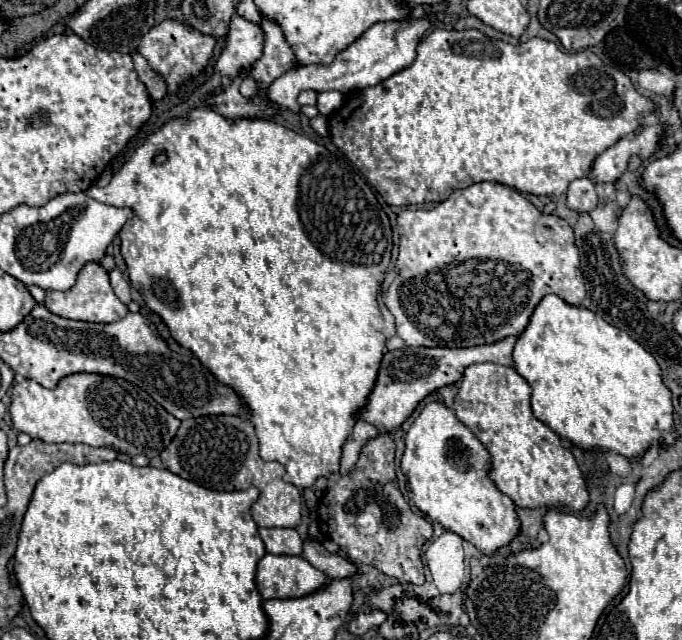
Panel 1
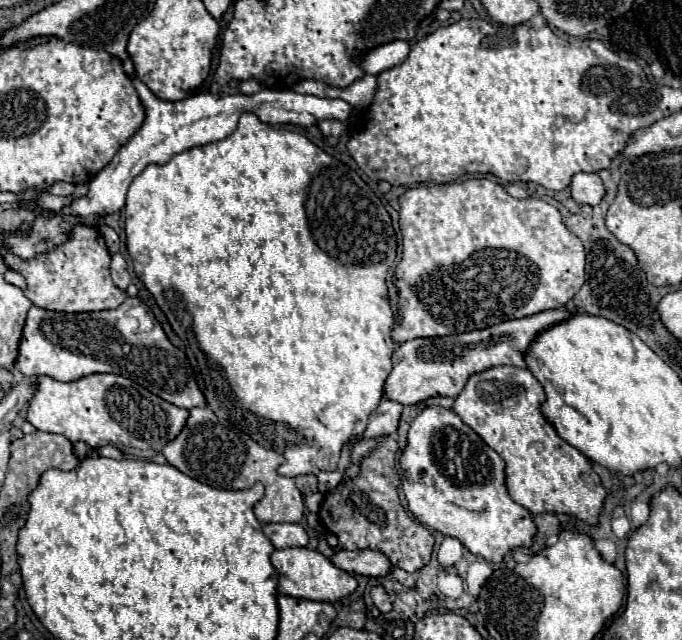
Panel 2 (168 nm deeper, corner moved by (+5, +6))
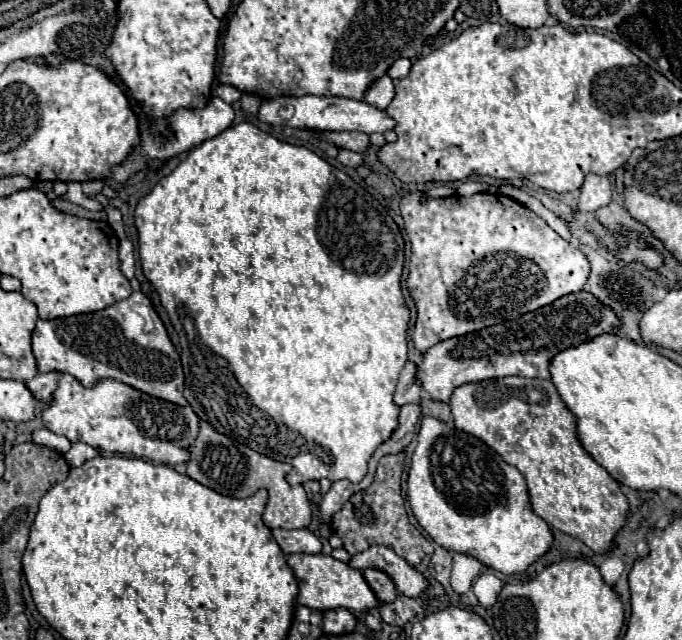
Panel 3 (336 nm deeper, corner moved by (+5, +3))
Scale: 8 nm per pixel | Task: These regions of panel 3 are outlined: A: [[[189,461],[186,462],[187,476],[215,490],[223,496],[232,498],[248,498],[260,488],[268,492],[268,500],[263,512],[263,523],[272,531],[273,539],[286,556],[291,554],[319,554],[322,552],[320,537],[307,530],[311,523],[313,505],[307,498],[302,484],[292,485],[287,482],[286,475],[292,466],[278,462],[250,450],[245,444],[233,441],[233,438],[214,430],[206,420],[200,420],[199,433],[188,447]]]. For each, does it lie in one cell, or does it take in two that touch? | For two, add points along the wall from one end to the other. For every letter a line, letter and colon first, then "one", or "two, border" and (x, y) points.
A: two, border (306, 529), (276, 527), (271, 530)

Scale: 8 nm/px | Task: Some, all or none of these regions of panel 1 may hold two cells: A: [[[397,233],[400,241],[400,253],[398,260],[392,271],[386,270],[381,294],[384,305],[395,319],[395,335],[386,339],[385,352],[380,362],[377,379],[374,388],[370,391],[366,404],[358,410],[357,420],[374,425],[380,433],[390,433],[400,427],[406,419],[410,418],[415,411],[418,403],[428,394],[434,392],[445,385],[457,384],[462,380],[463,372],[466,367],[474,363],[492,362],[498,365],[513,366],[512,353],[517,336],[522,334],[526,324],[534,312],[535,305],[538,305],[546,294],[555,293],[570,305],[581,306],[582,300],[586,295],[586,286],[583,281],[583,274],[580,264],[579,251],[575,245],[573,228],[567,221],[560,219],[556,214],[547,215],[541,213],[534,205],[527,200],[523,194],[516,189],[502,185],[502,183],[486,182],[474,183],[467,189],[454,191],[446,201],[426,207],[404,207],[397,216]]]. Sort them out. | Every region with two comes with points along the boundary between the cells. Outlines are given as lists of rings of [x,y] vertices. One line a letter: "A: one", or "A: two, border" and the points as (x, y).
A: two, border (516, 336), (507, 336), (491, 344), (477, 344), (473, 347), (409, 346), (385, 350)

